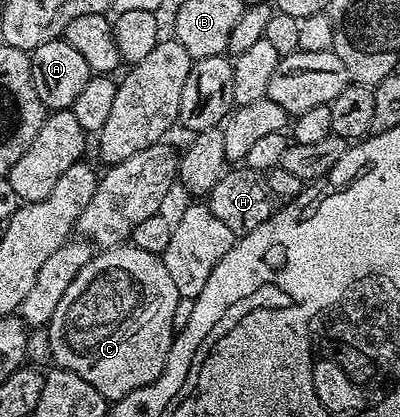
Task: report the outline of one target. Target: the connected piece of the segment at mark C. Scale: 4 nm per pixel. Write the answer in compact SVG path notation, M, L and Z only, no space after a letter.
M134 245L109 247L92 254L91 260L85 265L85 269L81 269L81 273L77 273L77 277L73 277L69 289L65 289L65 297L61 297L61 302L57 304L57 313L53 313L51 322L46 327L49 333L50 348L52 349L51 358L54 366L77 373L77 377L89 381L89 385L93 385L93 389L97 389L97 393L101 393L101 397L105 400L124 399L129 393L133 393L137 389L157 381L157 377L161 377L171 352L171 342L175 340L177 334L173 329L173 312L177 309L179 301L177 285L173 285L173 280L169 278L169 269L165 269L160 256L145 253L145 249L137 249Z

